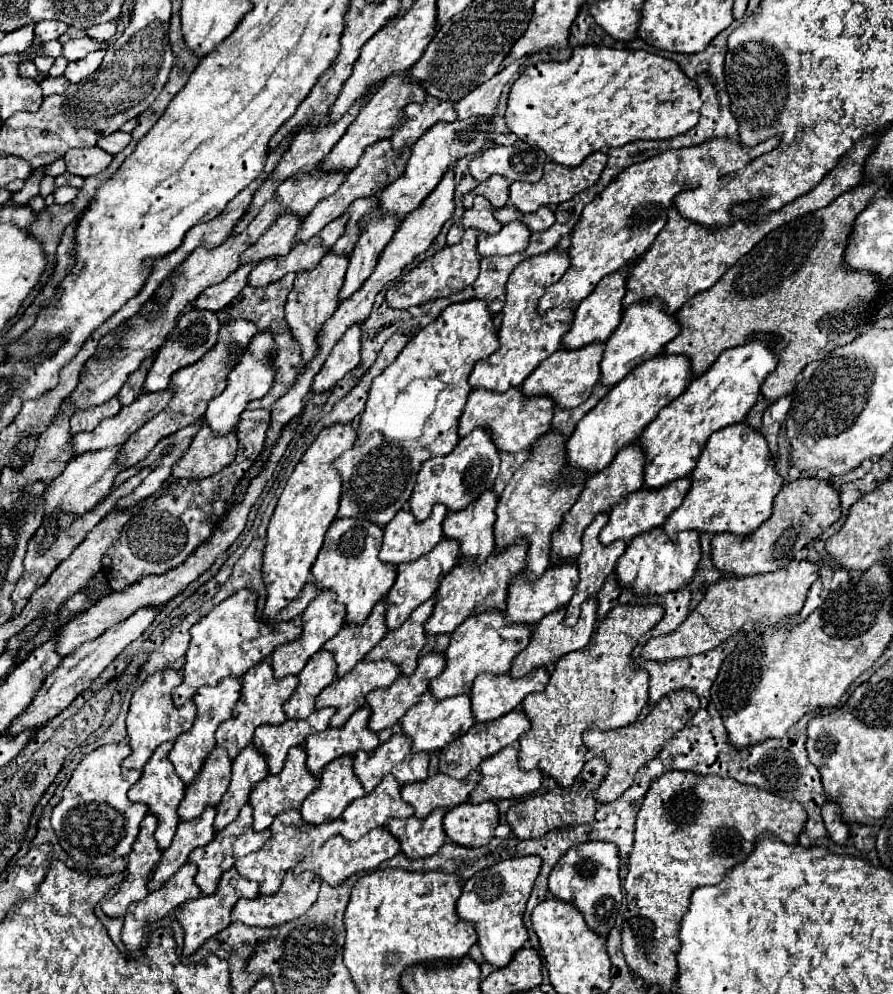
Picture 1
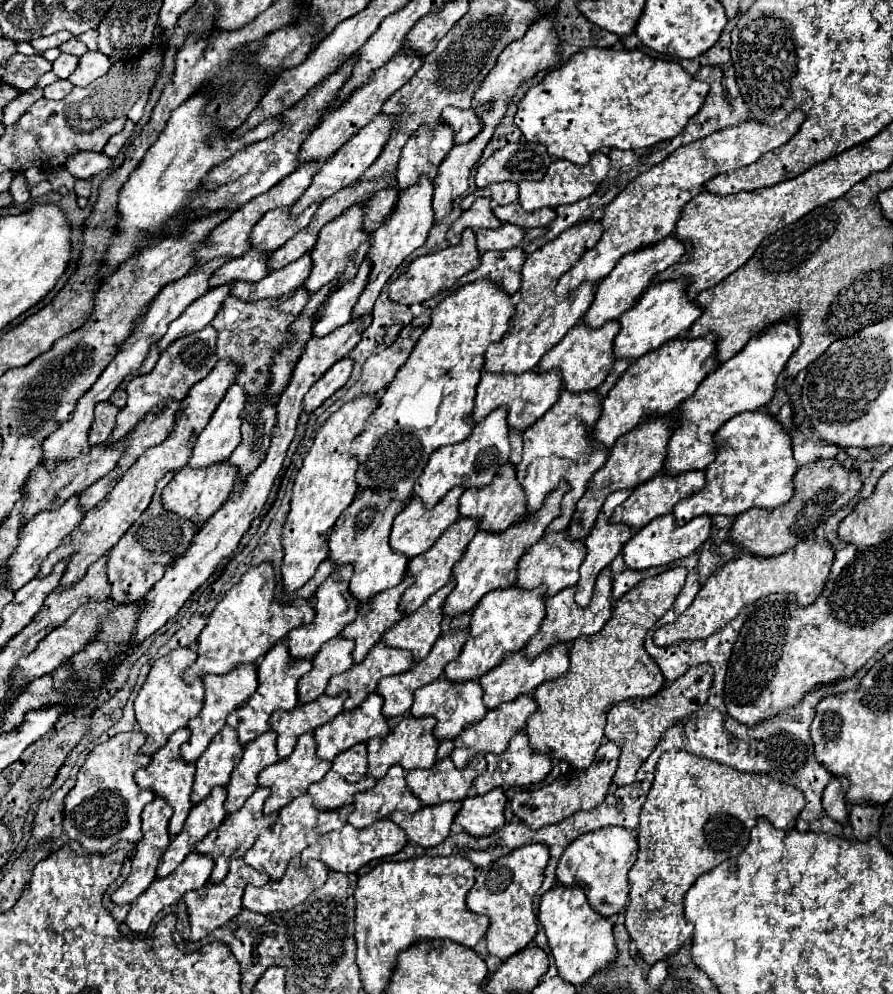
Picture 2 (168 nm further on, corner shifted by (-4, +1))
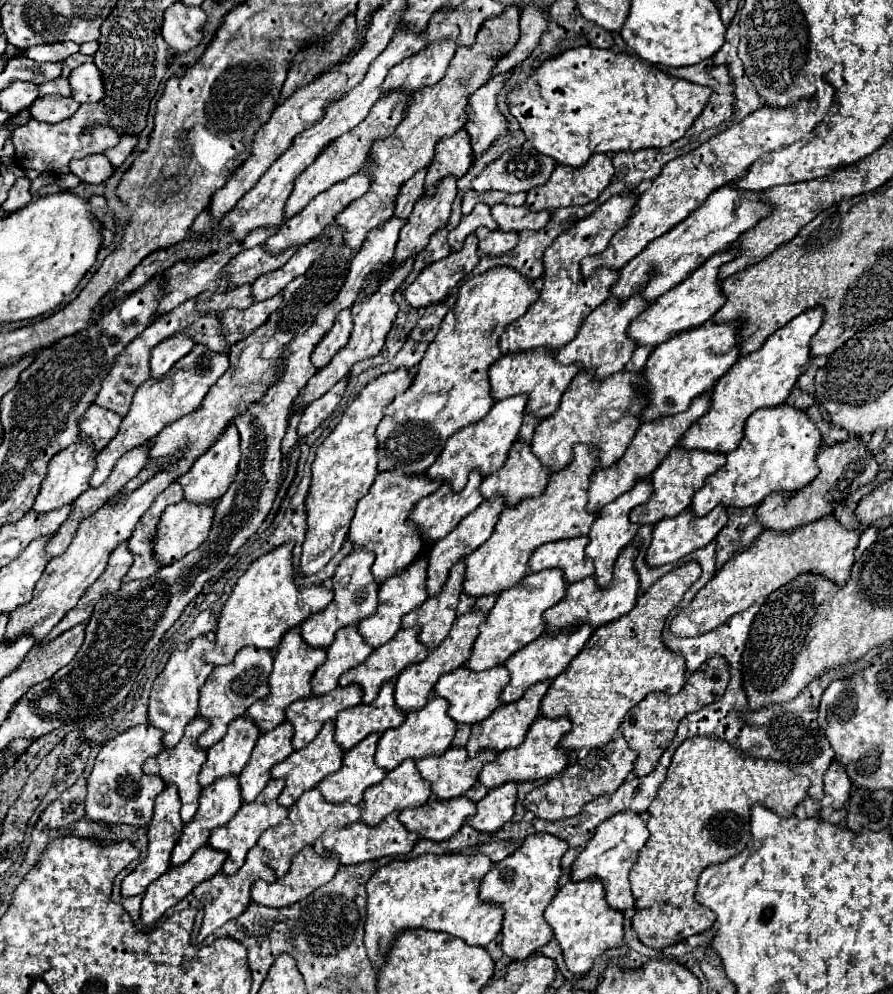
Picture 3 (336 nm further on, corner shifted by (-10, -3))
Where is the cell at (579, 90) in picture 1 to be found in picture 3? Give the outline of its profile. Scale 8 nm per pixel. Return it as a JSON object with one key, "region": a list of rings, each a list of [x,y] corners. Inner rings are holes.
{"region":[[[574,48],[574,52],[566,52],[562,56],[556,56],[554,60],[550,60],[550,64],[542,64],[542,68],[538,68],[538,72],[534,72],[524,84],[520,84],[516,90],[512,90],[508,94],[508,106],[510,106],[512,116],[520,122],[520,128],[526,134],[528,142],[538,152],[558,160],[558,164],[564,164],[564,166],[582,166],[596,152],[604,152],[604,154],[608,154],[608,152],[636,152],[636,150],[644,150],[644,148],[670,146],[674,140],[682,138],[686,134],[686,130],[694,124],[694,120],[702,114],[710,94],[712,94],[712,90],[708,86],[700,86],[700,84],[694,84],[694,82],[670,76],[670,74],[664,74],[662,70],[658,70],[656,66],[652,66],[648,62],[642,62],[634,54],[626,54],[626,52],[614,54],[612,50],[598,50],[598,48]]]}

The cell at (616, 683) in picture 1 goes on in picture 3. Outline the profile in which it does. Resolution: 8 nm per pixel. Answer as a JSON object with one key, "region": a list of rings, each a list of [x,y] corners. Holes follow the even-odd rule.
{"region":[[[686,562],[680,568],[664,574],[662,578],[658,578],[638,600],[636,606],[620,616],[618,620],[596,628],[592,638],[586,642],[586,646],[582,648],[582,652],[570,662],[570,666],[566,668],[566,672],[562,672],[558,678],[552,680],[546,696],[542,698],[542,706],[540,706],[540,714],[544,718],[568,718],[572,722],[572,730],[566,732],[560,740],[560,748],[564,750],[594,750],[600,748],[604,744],[608,744],[614,734],[616,728],[620,726],[620,722],[624,720],[626,712],[636,706],[642,698],[646,698],[652,692],[664,692],[664,694],[678,694],[678,690],[684,686],[684,664],[682,658],[670,650],[666,650],[666,646],[660,640],[664,622],[668,618],[668,614],[680,604],[682,596],[686,594],[686,590],[690,588],[690,584],[694,584],[694,580],[698,580],[700,576],[700,568],[696,562]]]}

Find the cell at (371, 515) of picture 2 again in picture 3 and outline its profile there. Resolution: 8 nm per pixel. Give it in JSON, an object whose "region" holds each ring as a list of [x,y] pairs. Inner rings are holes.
{"region":[[[378,474],[368,494],[358,502],[356,514],[348,530],[348,540],[352,542],[352,546],[366,548],[376,554],[372,574],[378,584],[392,576],[398,576],[406,570],[406,566],[410,566],[418,558],[422,550],[422,540],[414,540],[414,536],[410,536],[410,524],[406,524],[406,520],[412,508],[418,504],[418,500],[422,500],[438,488],[440,484],[436,480],[428,480],[424,476],[402,478],[398,474]]]}

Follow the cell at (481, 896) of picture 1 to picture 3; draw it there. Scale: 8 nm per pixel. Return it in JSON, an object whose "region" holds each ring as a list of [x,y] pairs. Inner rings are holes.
{"region":[[[530,834],[524,844],[502,862],[494,864],[488,876],[480,884],[480,900],[490,902],[504,912],[502,924],[502,952],[512,960],[522,960],[540,950],[554,936],[552,928],[544,920],[544,908],[558,892],[560,858],[568,850],[568,844],[552,834]]]}

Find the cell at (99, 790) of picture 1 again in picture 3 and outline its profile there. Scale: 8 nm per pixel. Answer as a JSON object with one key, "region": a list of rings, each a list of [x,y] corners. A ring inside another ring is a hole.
{"region":[[[152,724],[132,726],[116,738],[108,740],[96,756],[94,770],[88,778],[86,794],[86,818],[90,822],[102,822],[106,826],[128,824],[134,828],[146,828],[152,820],[152,808],[156,796],[166,788],[158,776],[146,776],[142,764],[154,758],[162,750],[162,732]]]}

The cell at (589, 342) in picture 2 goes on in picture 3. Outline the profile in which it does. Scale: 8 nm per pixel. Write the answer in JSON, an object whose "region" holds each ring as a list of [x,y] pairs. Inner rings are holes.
{"region":[[[610,296],[604,304],[600,304],[582,324],[578,336],[566,344],[564,348],[560,348],[556,352],[556,360],[562,364],[582,364],[584,370],[592,370],[596,380],[604,380],[606,376],[612,376],[616,372],[622,372],[626,362],[630,360],[634,346],[630,344],[630,338],[626,336],[626,328],[630,324],[630,320],[634,320],[636,316],[642,314],[642,308],[646,308],[648,304],[638,300],[638,298],[630,298],[630,300],[616,300],[614,296]]]}

